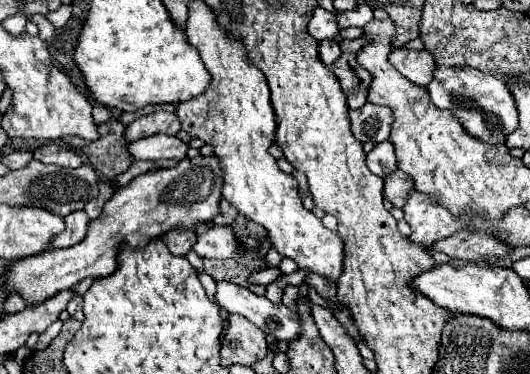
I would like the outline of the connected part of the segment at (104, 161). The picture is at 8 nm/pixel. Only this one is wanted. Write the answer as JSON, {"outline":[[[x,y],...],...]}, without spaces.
{"outline":[[[108,119],[106,123],[98,125],[100,137],[96,141],[84,143],[80,149],[88,157],[92,169],[104,179],[112,181],[114,175],[124,173],[132,163],[134,157],[130,155],[130,143],[124,137],[124,125],[118,119]]]}

